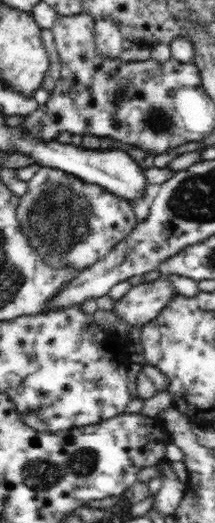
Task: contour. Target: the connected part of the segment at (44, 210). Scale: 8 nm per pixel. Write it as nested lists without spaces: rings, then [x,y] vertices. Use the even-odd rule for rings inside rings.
[[[42,166],[30,179],[28,191],[21,197],[16,209],[18,222],[27,234],[30,244],[52,268],[74,267],[85,270],[92,267],[96,261],[104,259],[122,239],[124,239],[138,223],[138,218],[128,201],[109,193],[98,185],[85,183],[76,176],[60,169]]]

